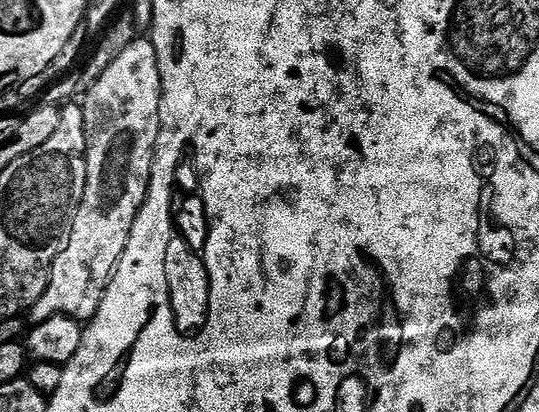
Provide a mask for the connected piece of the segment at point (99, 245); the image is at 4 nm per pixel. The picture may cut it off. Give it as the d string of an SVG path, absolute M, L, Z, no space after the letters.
M137 37L125 46L125 49L113 58L112 64L105 69L101 77L82 96L87 146L85 193L81 197L79 208L71 216L71 234L67 237L63 252L55 258L55 263L51 267L51 279L47 283L45 293L30 309L29 318L32 324L45 321L54 315L67 315L71 319L89 321L98 311L103 300L103 290L107 288L107 283L115 272L115 266L119 264L119 258L125 253L133 221L147 196L159 136L162 96L163 86L157 65L157 49L147 37Z

